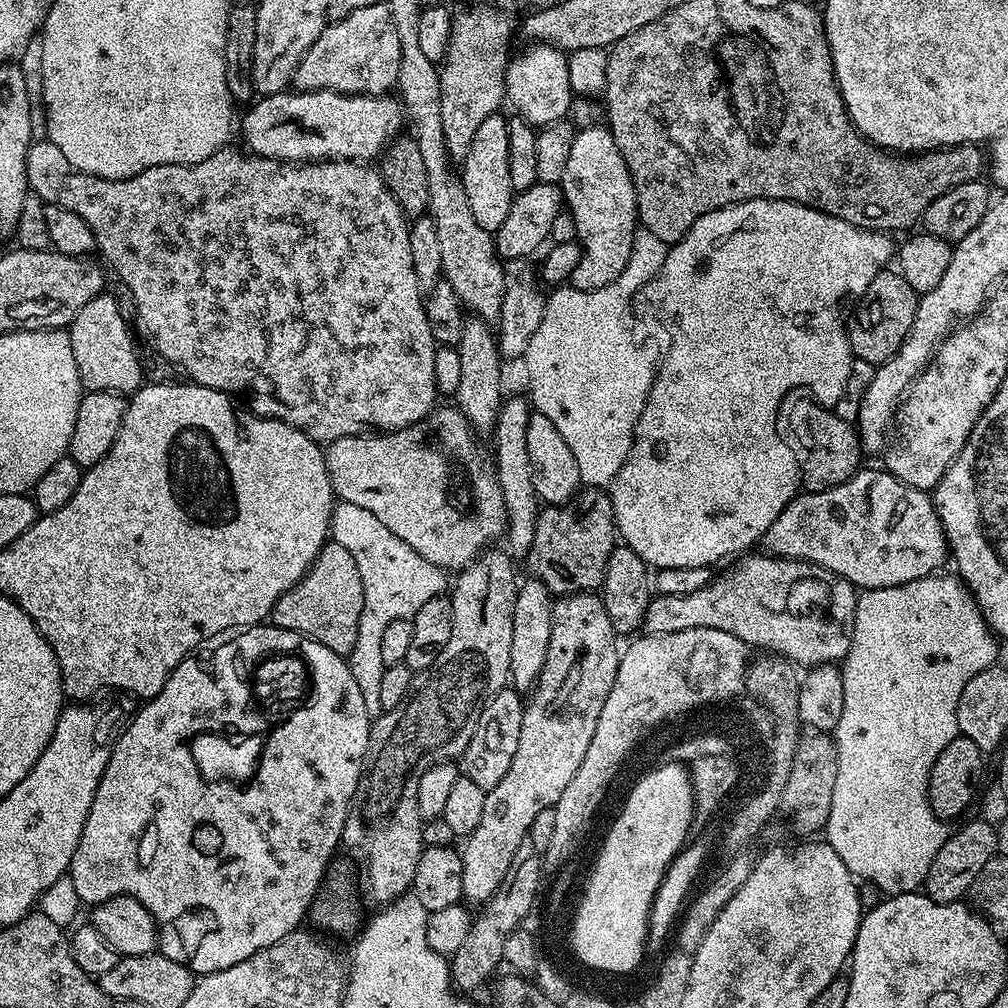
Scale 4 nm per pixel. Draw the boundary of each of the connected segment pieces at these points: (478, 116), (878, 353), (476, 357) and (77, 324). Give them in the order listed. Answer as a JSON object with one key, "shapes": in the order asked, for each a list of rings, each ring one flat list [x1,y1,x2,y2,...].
{"shapes":[[[496,6,468,8,465,12,455,13,448,52,439,69,443,137,453,161,463,161,475,131,486,118,497,115,500,107,505,107,508,95,506,70,510,59,508,43,512,40,512,31,515,33,518,28,517,21,512,21,508,15]],[[885,270,879,272,870,282,870,286,859,297,856,313,847,325,848,341,852,355,857,361,865,360,871,366,879,366,889,360,902,346,910,326,914,322,918,293,912,289,910,282,899,271]],[[469,315,462,326,462,338,454,347,462,365,462,375,458,381,458,390,454,394,455,407,459,408,460,413,468,420,468,425,471,426,473,432,477,434,483,434,483,432,491,433,495,429,496,419,500,413,500,405,502,403,500,391,504,388,503,382,500,381,502,357,497,344,497,333,493,330,489,321,482,320,479,316]],[[115,295,96,296,72,319,67,329,74,362,78,366,80,383,89,392,118,392,131,394,141,387,140,360,128,333,129,321,118,310]]]}

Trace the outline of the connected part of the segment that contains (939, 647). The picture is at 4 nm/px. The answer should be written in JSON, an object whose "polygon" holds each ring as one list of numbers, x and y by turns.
{"polygon":[[933,574,923,576,921,580,911,580,898,586,870,588,861,591,856,597,856,613,852,627,850,650,842,661,844,674,844,697,842,698,842,718,838,718,838,726,834,733,836,757,838,758,838,778,834,778,834,798,830,802,828,825,823,830,826,843,834,846,838,858,846,862,846,870,850,870,857,881,867,882,879,890,885,897,917,891,927,881,930,862,934,862,934,854,942,850,948,840,950,828,943,820,939,820,928,805,928,775,942,750,950,746,950,742,958,734,956,730,956,711,958,698,962,698,962,690,966,690,966,682,974,678,982,670,993,667,996,660,997,637,980,613,980,607,968,590,963,580,952,576]]}

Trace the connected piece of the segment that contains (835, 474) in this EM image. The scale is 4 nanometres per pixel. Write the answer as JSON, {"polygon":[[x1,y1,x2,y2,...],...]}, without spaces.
{"polygon":[[807,402,800,408,800,416,808,420,808,457,802,460,802,488,804,492,830,490,846,482,861,467,860,434,851,419,842,417,828,406]]}

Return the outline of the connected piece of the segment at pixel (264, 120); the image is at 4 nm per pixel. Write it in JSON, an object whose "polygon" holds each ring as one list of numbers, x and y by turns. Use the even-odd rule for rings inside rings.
{"polygon":[[285,90,274,94,273,96,260,96,259,99,251,105,252,109,244,116,244,121,239,121,238,132,244,135,243,147,247,149,251,155,265,156,271,160,283,160,290,164,307,164,309,162,319,162,321,160,354,160,357,162,372,162,372,159,379,157,385,151,389,144,392,143,398,136,400,131,400,123,405,123,406,113,399,99,393,98,391,95,385,94,382,96,347,96,344,92,305,92,303,90]]}

